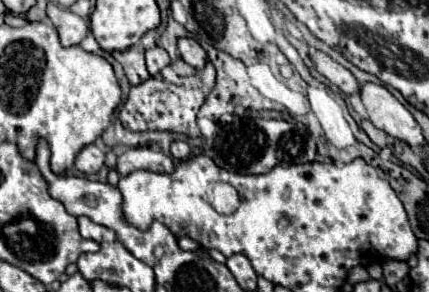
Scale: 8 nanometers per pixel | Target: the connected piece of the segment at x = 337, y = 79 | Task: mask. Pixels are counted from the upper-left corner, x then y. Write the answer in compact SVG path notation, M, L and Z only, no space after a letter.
M314 51L314 53L310 55L310 59L312 59L312 63L314 63L314 69L316 69L320 75L324 75L330 83L334 83L336 87L340 87L346 95L354 95L354 93L358 91L360 83L354 79L354 75L352 75L346 67L342 67L340 63L332 61L326 53Z

